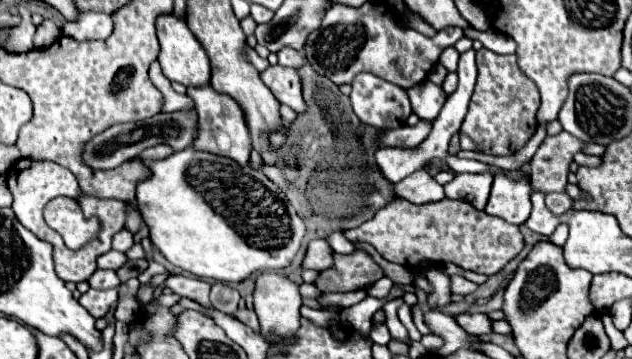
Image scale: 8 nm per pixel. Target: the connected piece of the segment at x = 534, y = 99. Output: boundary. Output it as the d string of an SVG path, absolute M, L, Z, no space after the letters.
M488 48L476 52L478 82L470 100L468 114L462 122L460 134L474 140L476 152L492 156L514 156L534 136L538 128L536 112L540 106L540 94L536 84L520 72L516 56L500 56Z

